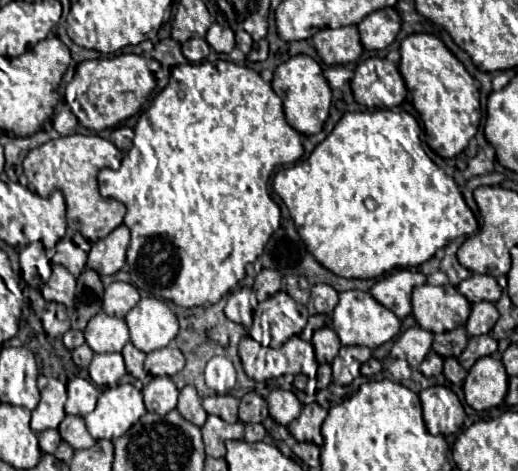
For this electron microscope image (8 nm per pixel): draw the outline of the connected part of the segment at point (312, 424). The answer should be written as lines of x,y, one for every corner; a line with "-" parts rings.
317,402
303,406
301,414
287,426
289,432
295,436
299,442
313,442
317,446
323,444
321,436
321,424
327,416
327,410
323,410

